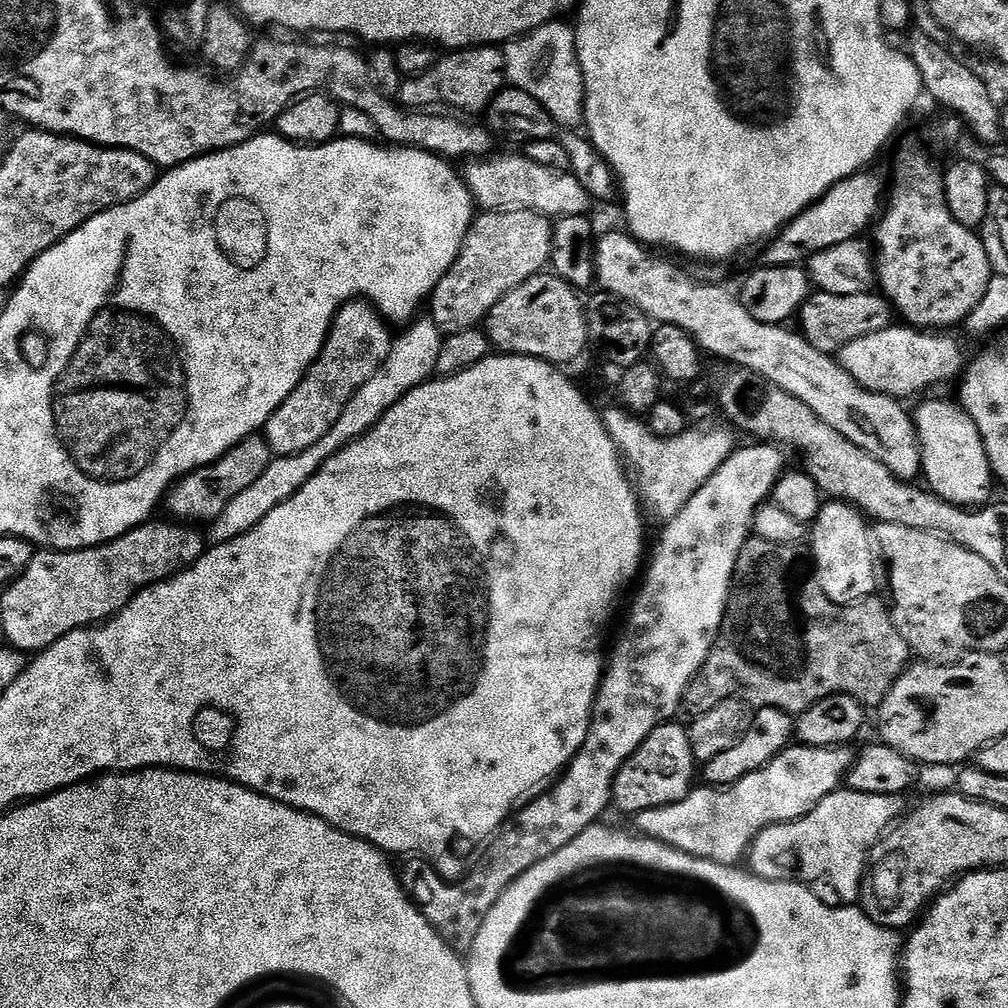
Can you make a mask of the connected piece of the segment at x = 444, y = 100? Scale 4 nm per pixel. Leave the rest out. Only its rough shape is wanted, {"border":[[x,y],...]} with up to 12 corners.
{"border":[[503,47],[449,51],[400,85],[399,103],[487,113],[506,87]]}

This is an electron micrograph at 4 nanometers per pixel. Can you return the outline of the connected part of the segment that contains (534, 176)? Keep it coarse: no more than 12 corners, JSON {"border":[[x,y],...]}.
{"border":[[525,154],[473,159],[462,172],[489,212],[588,216],[571,171]]}

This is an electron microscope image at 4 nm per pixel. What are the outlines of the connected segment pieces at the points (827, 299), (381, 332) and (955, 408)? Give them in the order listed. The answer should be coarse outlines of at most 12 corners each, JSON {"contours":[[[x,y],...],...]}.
{"contours":[[[816,290],[799,331],[814,350],[893,327],[894,309],[872,290]],[[343,304],[318,358],[262,429],[273,457],[326,438],[394,332]],[[959,403],[914,408],[927,487],[959,508],[989,503],[992,468]]]}

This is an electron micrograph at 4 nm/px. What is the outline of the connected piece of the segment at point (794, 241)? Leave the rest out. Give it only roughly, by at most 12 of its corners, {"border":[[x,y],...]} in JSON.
{"border":[[872,170],[838,182],[763,249],[795,268],[863,237],[886,184]]}

